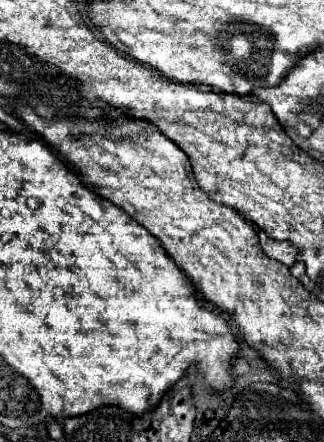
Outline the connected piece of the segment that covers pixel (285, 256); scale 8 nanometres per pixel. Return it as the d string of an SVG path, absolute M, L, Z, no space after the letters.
M259 233L259 237L261 237L261 247L263 247L263 251L265 251L269 257L273 257L273 259L289 265L289 267L297 261L297 253L299 253L299 251L297 251L291 243L267 239L267 235L263 235L263 233Z

